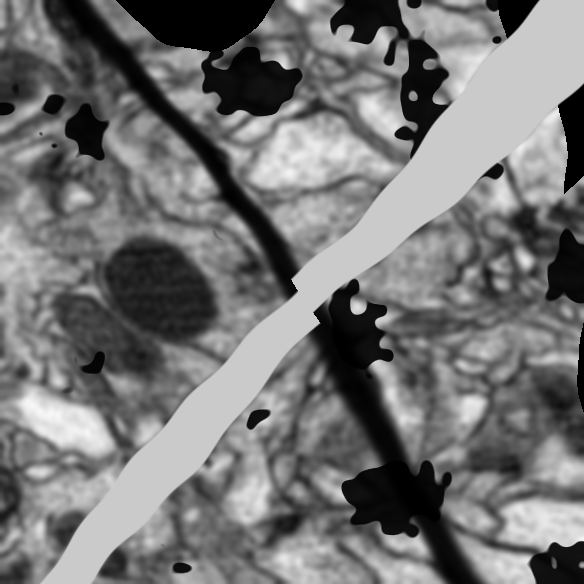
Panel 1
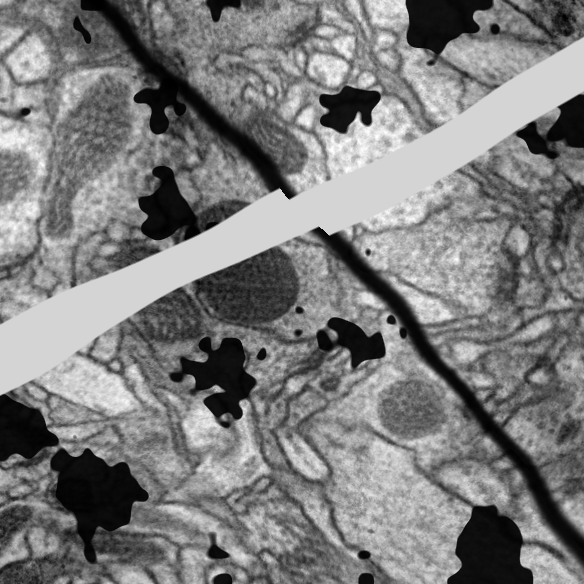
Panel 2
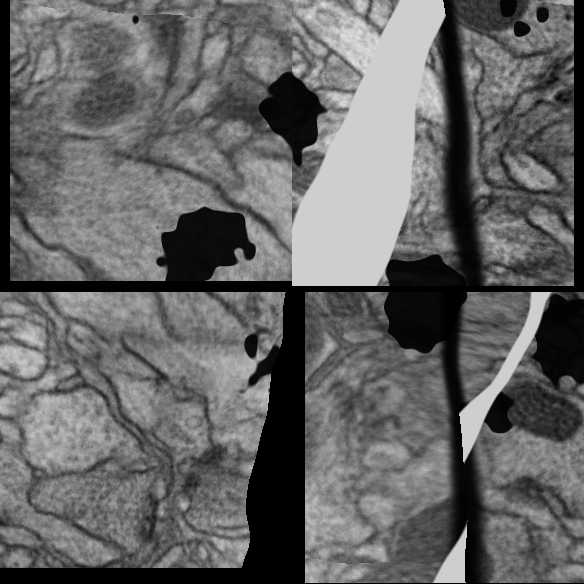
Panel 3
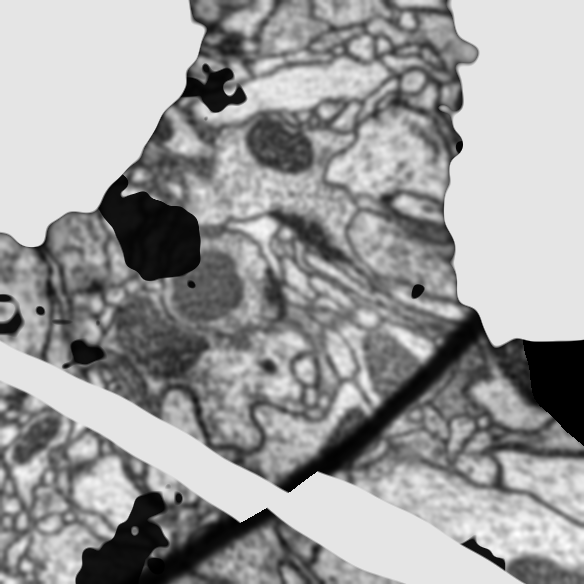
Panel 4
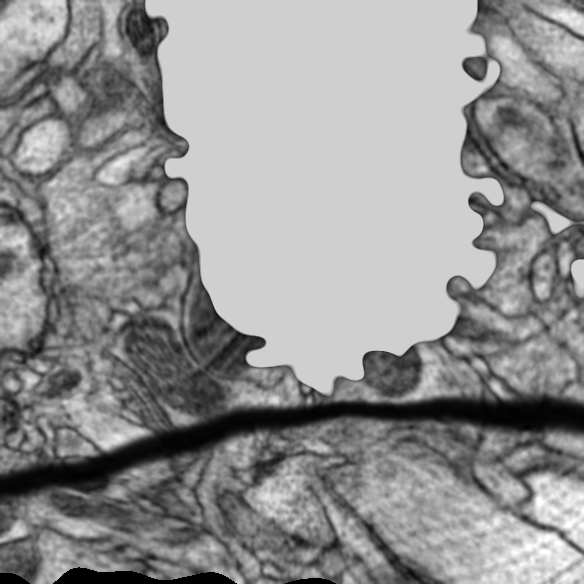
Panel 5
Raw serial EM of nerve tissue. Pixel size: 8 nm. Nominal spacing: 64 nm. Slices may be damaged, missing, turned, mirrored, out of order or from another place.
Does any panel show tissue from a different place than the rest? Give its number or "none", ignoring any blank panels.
none

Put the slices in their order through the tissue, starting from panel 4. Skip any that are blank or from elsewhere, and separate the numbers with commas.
4, 5, 1, 3, 2

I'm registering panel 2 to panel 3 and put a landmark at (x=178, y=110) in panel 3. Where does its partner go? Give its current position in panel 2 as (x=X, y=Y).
(x=472, y=445)

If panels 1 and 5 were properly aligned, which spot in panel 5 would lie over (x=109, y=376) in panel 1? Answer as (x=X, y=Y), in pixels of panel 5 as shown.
(x=167, y=408)

